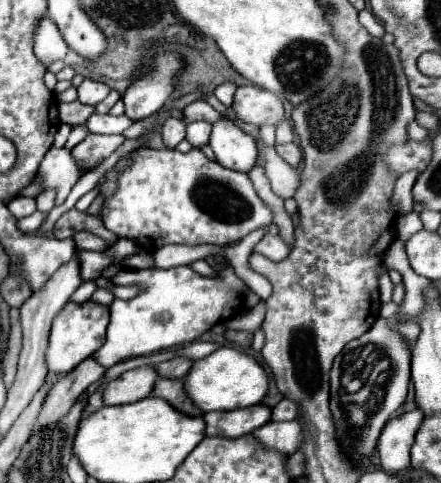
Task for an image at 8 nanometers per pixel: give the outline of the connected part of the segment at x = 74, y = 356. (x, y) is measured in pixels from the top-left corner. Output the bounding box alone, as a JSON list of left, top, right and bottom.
[47,301,109,373]

